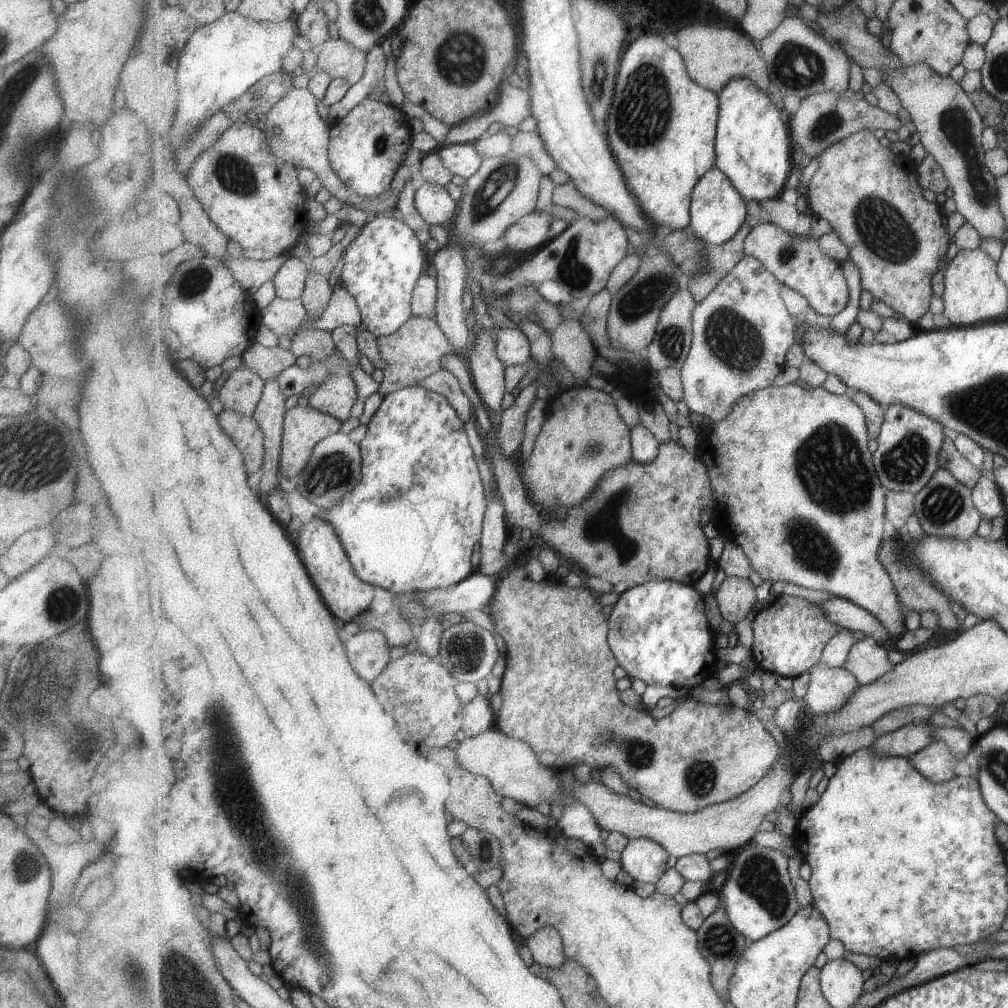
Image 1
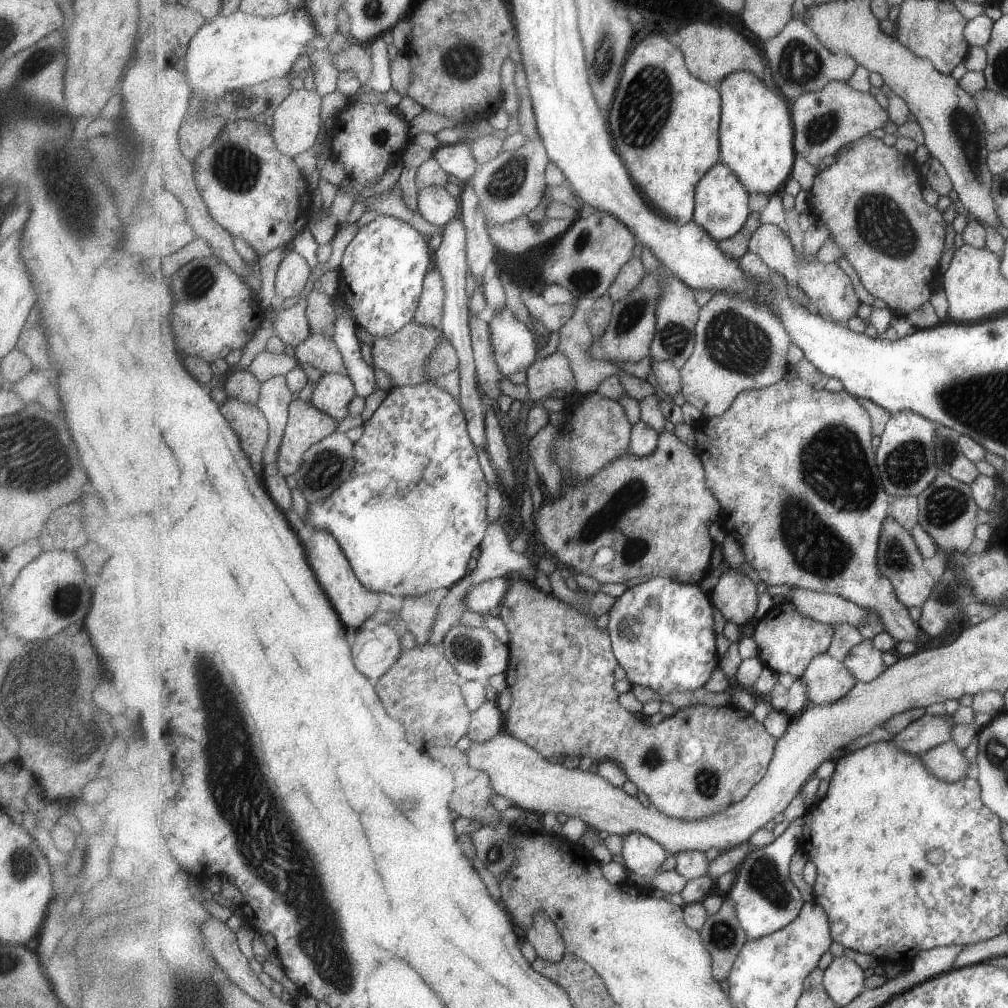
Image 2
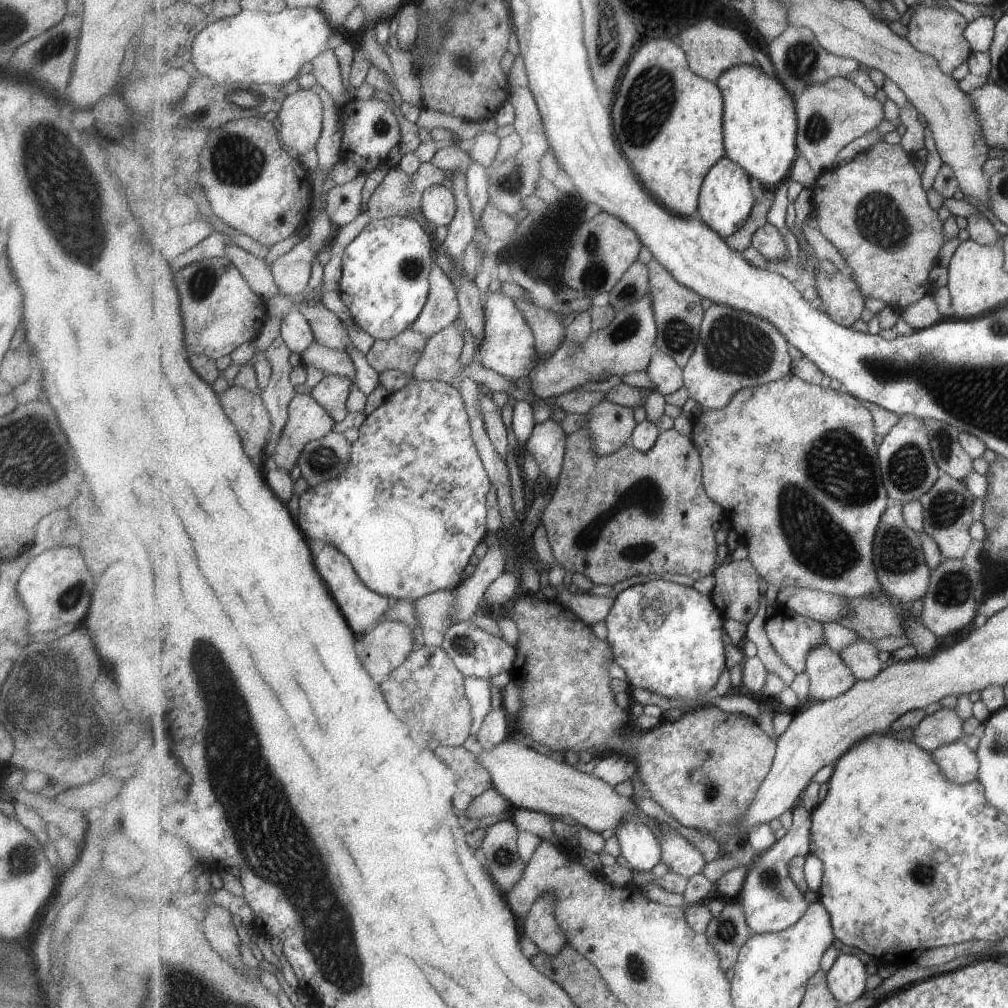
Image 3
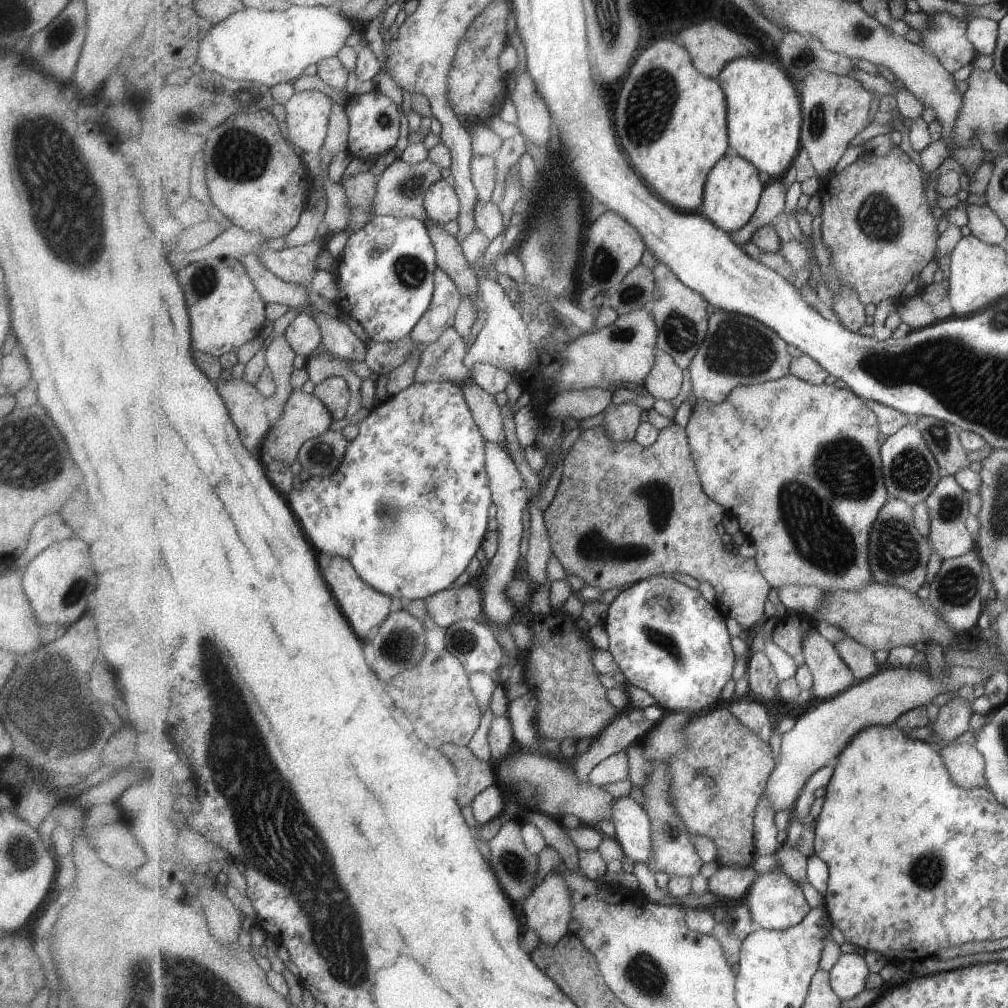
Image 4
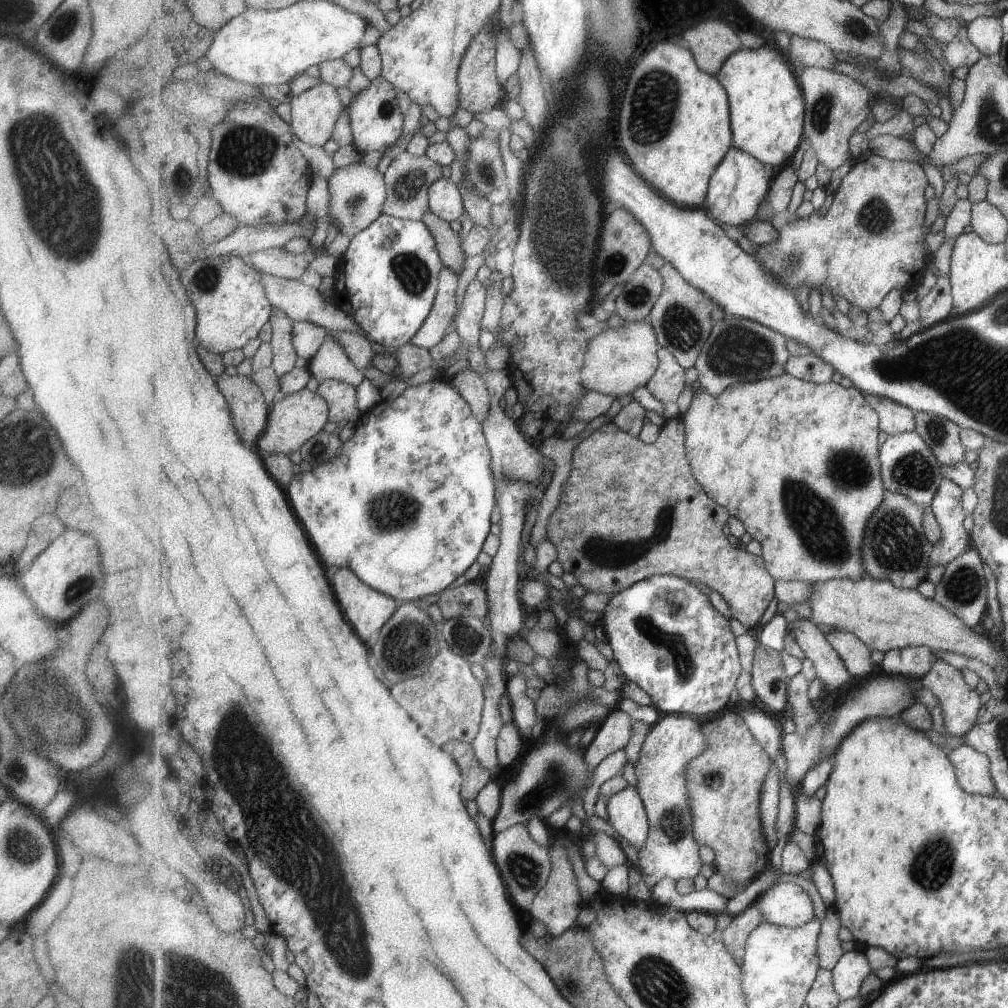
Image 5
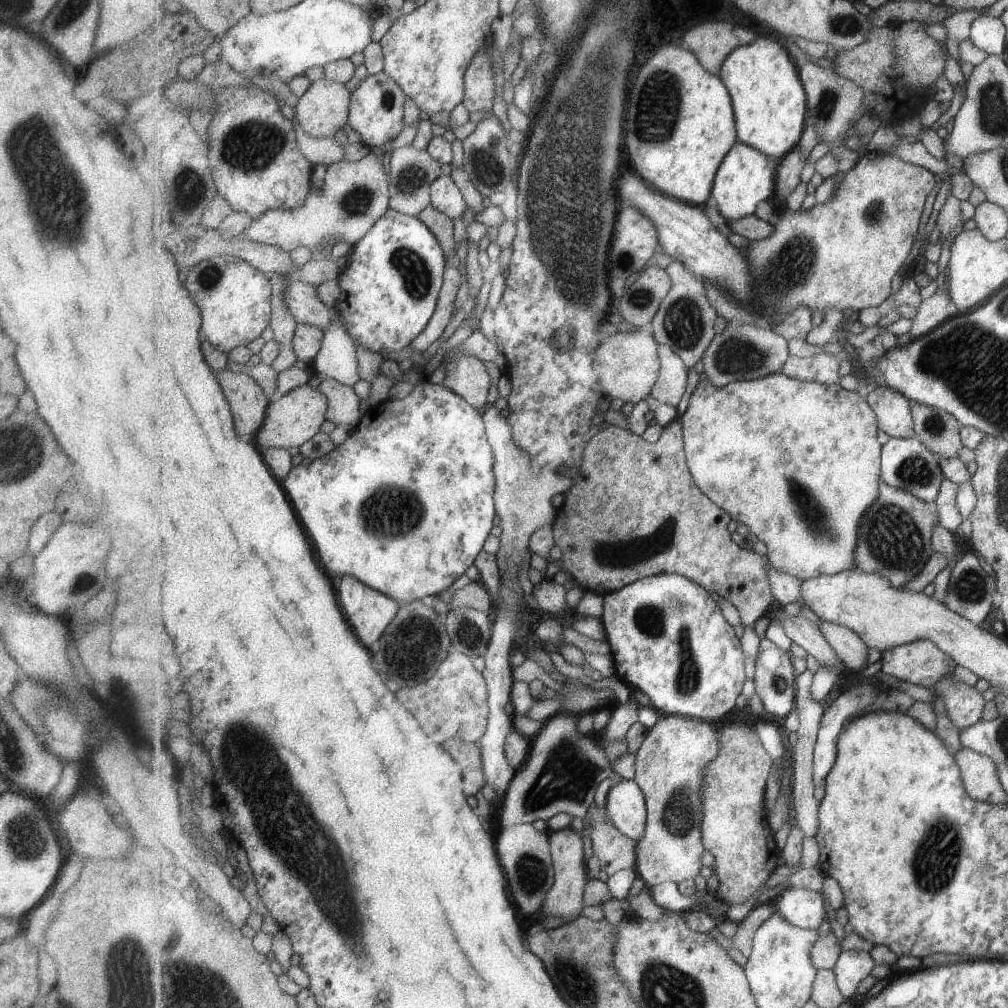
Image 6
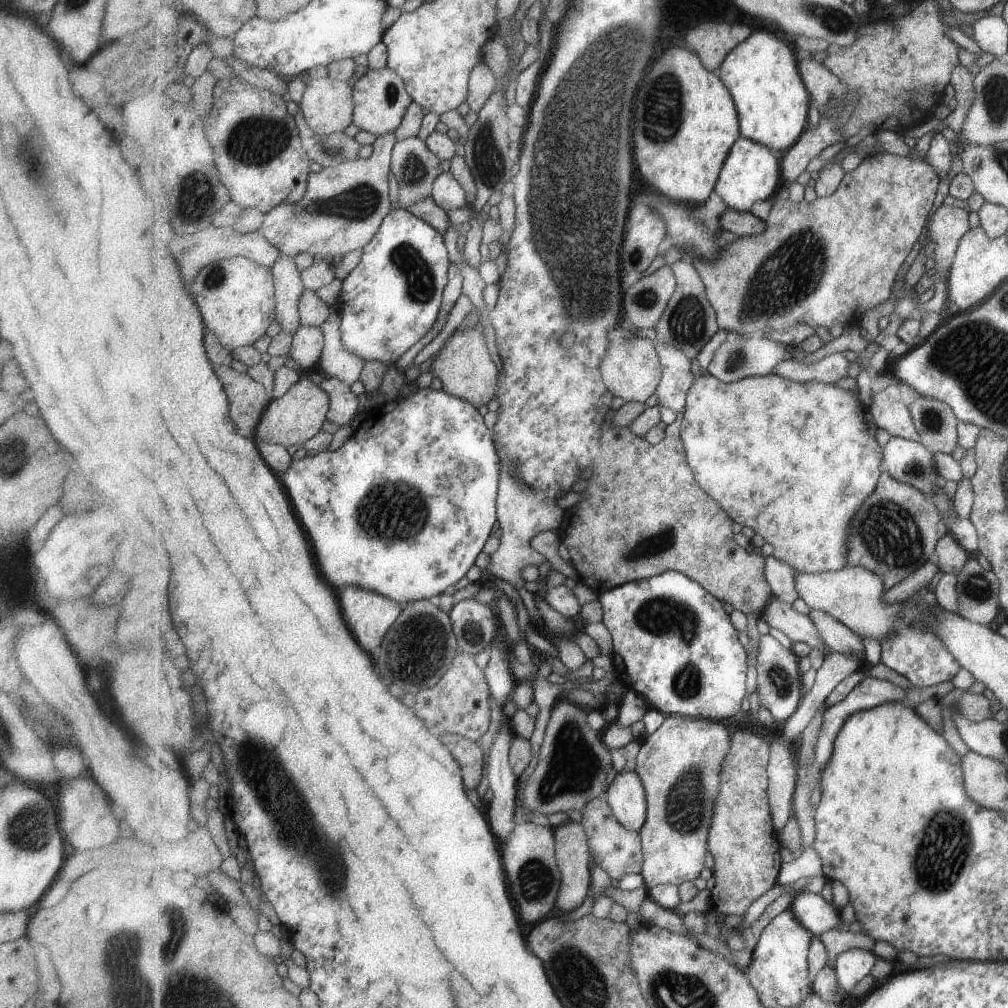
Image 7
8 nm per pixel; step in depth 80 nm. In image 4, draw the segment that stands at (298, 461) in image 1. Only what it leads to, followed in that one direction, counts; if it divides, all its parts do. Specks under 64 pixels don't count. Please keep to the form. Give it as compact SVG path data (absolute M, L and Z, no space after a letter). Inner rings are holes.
M295 389L288 398L276 425L266 436L261 450L268 452L273 460L291 465L291 462L299 457L301 447L308 440L323 434L333 424L333 420L332 412L317 395L313 392L305 393L302 389Z

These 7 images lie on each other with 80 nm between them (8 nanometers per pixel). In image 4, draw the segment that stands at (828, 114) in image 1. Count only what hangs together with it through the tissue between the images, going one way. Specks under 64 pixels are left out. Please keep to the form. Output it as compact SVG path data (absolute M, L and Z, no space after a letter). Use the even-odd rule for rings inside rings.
M817 71L805 78L800 95L802 112L802 146L808 150L817 174L827 178L833 174L841 156L847 152L849 142L869 124L871 93L862 82L850 75Z

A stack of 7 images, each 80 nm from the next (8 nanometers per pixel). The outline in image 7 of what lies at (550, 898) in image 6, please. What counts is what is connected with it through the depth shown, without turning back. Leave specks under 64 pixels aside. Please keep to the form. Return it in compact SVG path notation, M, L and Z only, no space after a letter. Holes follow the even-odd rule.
M565 821L561 826L554 829L556 834L556 859L561 869L561 888L555 900L555 908L562 912L573 912L577 910L588 898L592 887L592 870L590 844L588 832L581 822Z

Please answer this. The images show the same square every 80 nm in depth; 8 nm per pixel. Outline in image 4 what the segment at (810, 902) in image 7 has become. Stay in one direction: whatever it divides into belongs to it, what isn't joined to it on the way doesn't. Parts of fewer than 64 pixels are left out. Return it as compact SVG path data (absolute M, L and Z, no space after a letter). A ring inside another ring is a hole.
M778 859L776 865L776 871L771 874L761 874L757 878L748 890L748 894L744 896L743 902L749 903L755 922L764 929L785 930L803 922L812 909L800 884L784 872Z

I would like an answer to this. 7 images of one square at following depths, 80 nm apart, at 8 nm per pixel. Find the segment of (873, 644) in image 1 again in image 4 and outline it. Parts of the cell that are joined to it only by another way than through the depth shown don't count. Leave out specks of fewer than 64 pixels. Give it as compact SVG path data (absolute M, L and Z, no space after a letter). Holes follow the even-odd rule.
M845 637L836 644L836 649L843 660L850 666L854 677L858 681L864 681L879 672L880 665L875 658L875 651L867 645L861 644L853 637Z

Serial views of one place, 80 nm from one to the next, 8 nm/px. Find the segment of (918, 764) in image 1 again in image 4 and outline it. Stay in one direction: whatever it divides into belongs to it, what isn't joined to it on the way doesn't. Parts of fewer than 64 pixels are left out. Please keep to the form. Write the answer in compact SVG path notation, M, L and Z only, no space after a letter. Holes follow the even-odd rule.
M958 741L947 745L940 753L957 786L964 789L986 788L984 760L972 745Z

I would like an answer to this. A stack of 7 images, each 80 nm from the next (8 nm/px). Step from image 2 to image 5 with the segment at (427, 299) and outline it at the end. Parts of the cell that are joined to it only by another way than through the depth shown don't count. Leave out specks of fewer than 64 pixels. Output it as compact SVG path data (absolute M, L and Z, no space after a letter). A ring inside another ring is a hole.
M445 267L440 274L440 283L436 299L420 331L410 340L424 349L433 349L446 337L447 328L453 324L457 314L457 292L459 276L451 267Z

